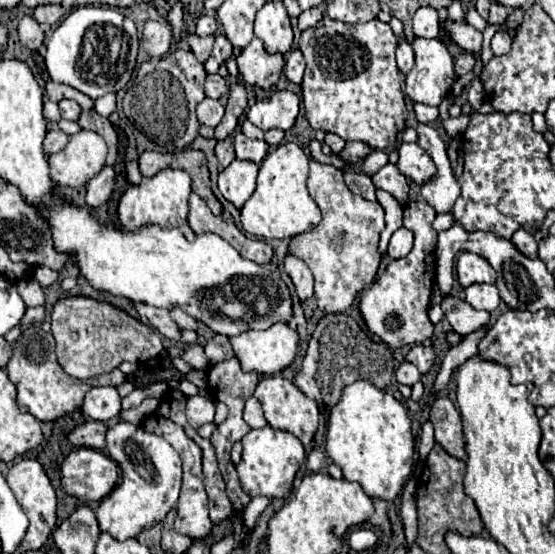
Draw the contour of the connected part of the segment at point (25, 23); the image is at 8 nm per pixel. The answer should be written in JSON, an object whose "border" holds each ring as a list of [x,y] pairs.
{"border":[[[24,16],[20,18],[20,24],[18,24],[18,38],[20,42],[30,48],[30,50],[38,50],[44,42],[44,32],[40,30],[38,22],[34,20],[34,16]]]}

